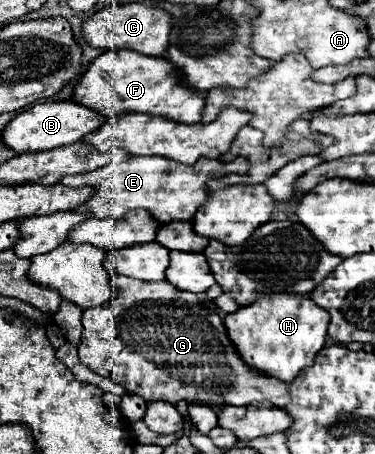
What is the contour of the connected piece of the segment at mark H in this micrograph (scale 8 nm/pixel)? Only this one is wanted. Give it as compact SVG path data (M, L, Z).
M273 294L273 298L261 298L261 302L245 306L245 310L239 308L225 316L223 324L237 354L249 368L289 384L303 368L313 366L317 352L325 346L329 314L313 306L309 296Z

